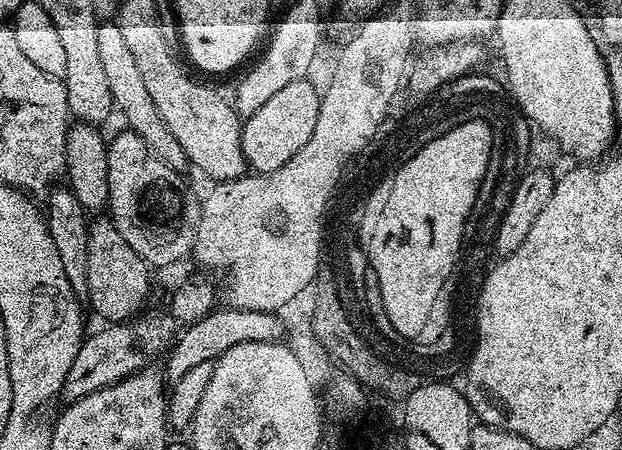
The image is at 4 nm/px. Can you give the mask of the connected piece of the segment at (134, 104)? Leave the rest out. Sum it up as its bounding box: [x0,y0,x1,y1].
[98,21,189,172]

